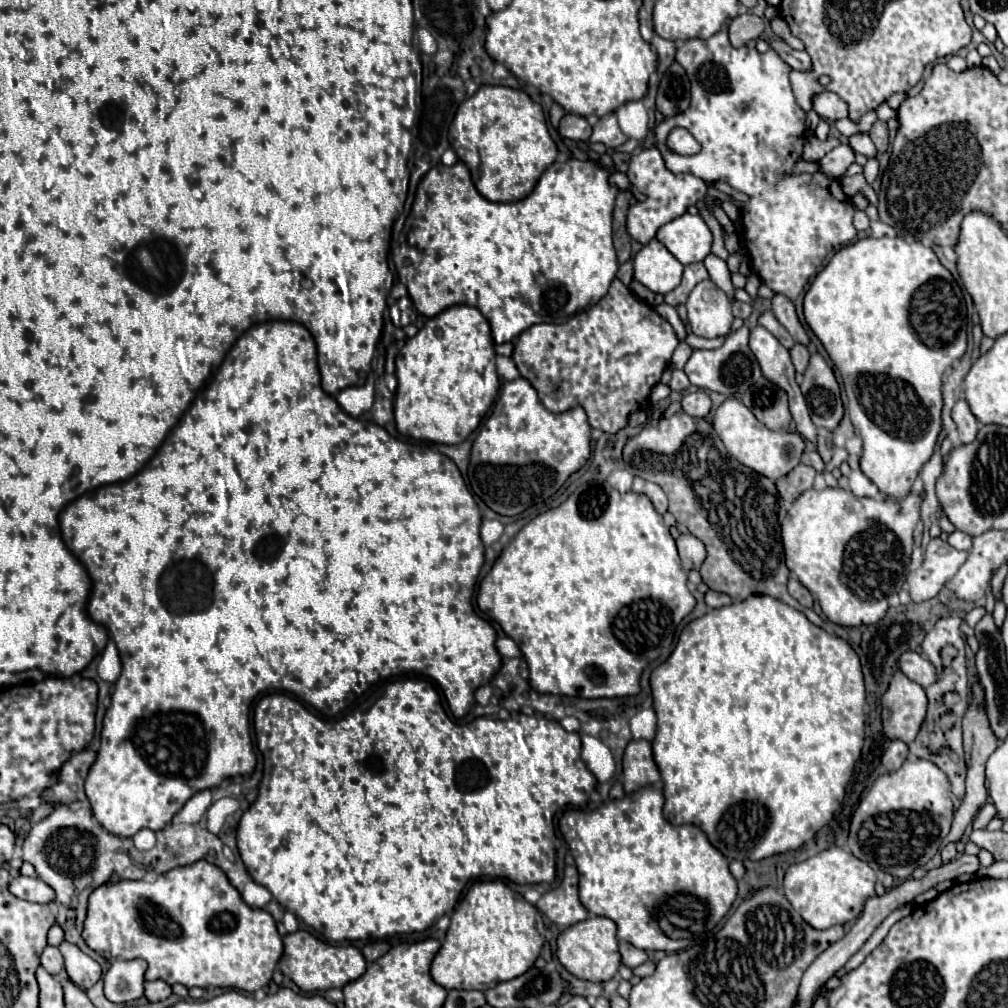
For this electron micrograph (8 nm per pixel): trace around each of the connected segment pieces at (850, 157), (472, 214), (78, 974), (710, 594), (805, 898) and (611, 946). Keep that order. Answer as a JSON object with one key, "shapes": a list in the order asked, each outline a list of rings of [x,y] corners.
{"shapes":[[[[840,144],[838,148],[830,150],[822,160],[820,172],[824,172],[830,178],[838,178],[846,172],[846,168],[854,162],[854,150],[848,144]]],[[[570,158],[566,162],[554,162],[550,168],[546,168],[546,172],[540,178],[540,186],[536,184],[536,188],[532,190],[530,196],[526,196],[524,200],[518,202],[490,202],[486,200],[474,186],[468,168],[464,166],[464,162],[456,162],[454,166],[434,166],[426,172],[426,176],[420,180],[418,190],[416,190],[416,200],[412,204],[412,212],[404,224],[404,230],[400,234],[400,244],[398,250],[394,252],[394,264],[398,274],[408,274],[406,276],[406,288],[408,294],[416,306],[416,310],[424,316],[436,316],[442,310],[454,306],[454,304],[468,304],[478,308],[484,318],[490,322],[492,328],[492,338],[496,344],[504,344],[504,342],[512,342],[516,336],[520,336],[524,330],[528,330],[534,324],[542,324],[542,322],[566,322],[572,314],[594,306],[610,288],[610,282],[614,280],[616,272],[618,272],[618,260],[616,260],[616,250],[612,244],[612,210],[614,210],[614,200],[616,200],[618,188],[610,184],[610,172],[606,168],[602,168],[598,162],[594,160],[576,160]]],[[[62,942],[60,944],[60,952],[64,956],[66,962],[66,972],[70,976],[70,980],[80,986],[82,990],[92,988],[100,978],[102,978],[102,968],[100,964],[90,958],[88,954],[84,954],[76,944],[72,942]]],[[[708,590],[706,592],[706,604],[710,608],[722,608],[722,606],[728,606],[732,600],[728,598],[728,594],[720,594],[720,592],[714,592],[714,590]]],[[[832,846],[804,862],[790,864],[784,874],[782,886],[792,908],[812,928],[824,930],[836,924],[844,924],[848,920],[856,920],[864,910],[864,902],[874,896],[874,884],[876,874],[866,862],[852,856],[840,846]]],[[[590,916],[584,922],[578,922],[558,936],[558,960],[578,978],[590,982],[606,982],[614,978],[620,968],[620,952],[616,938],[616,924],[604,916]]]]}

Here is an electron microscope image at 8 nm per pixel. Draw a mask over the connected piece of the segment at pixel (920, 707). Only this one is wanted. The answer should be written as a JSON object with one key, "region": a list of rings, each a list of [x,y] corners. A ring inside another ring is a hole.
{"region":[[[896,670],[886,694],[882,696],[882,728],[888,738],[910,744],[926,716],[926,692],[920,684]]]}

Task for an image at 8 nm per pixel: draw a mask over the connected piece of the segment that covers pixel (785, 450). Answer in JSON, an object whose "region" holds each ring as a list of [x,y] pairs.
{"region":[[[738,398],[724,400],[716,410],[712,424],[732,458],[736,458],[740,464],[752,468],[754,472],[770,480],[778,480],[800,462],[800,456],[804,450],[804,440],[800,438],[800,434],[768,430],[762,422],[756,420],[756,416]]]}

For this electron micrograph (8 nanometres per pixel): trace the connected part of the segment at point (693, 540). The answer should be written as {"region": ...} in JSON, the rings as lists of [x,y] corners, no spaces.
{"region":[[[690,532],[680,534],[676,544],[678,544],[678,554],[680,554],[680,560],[682,560],[682,568],[684,570],[698,570],[700,564],[704,562],[704,558],[706,558],[704,544],[696,536],[692,536]]]}

